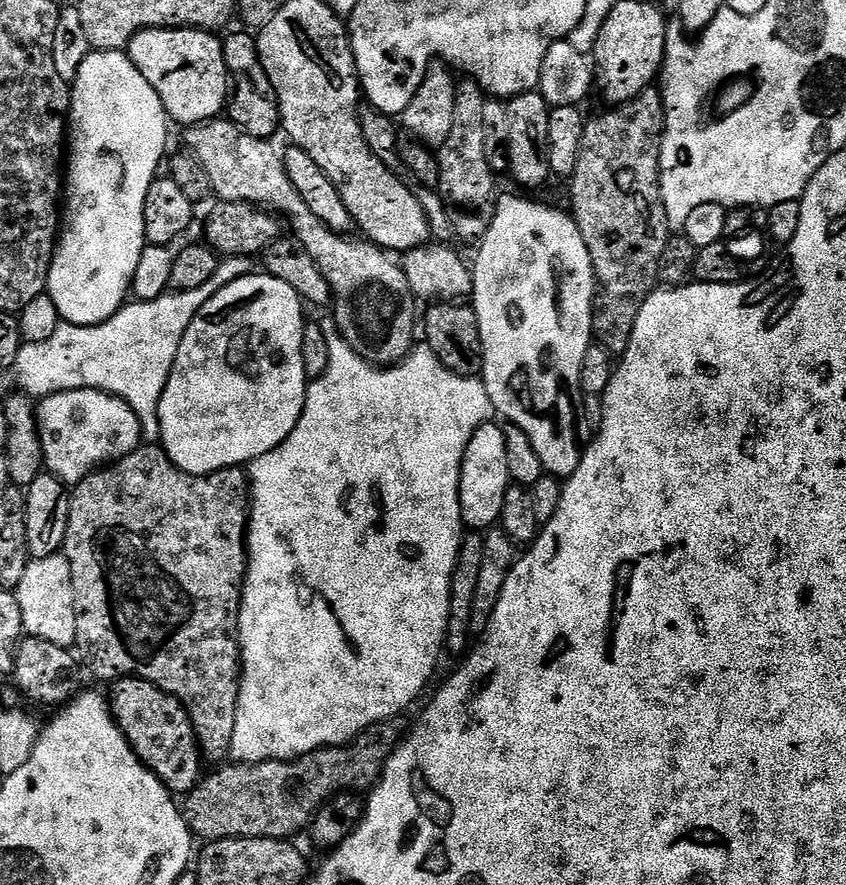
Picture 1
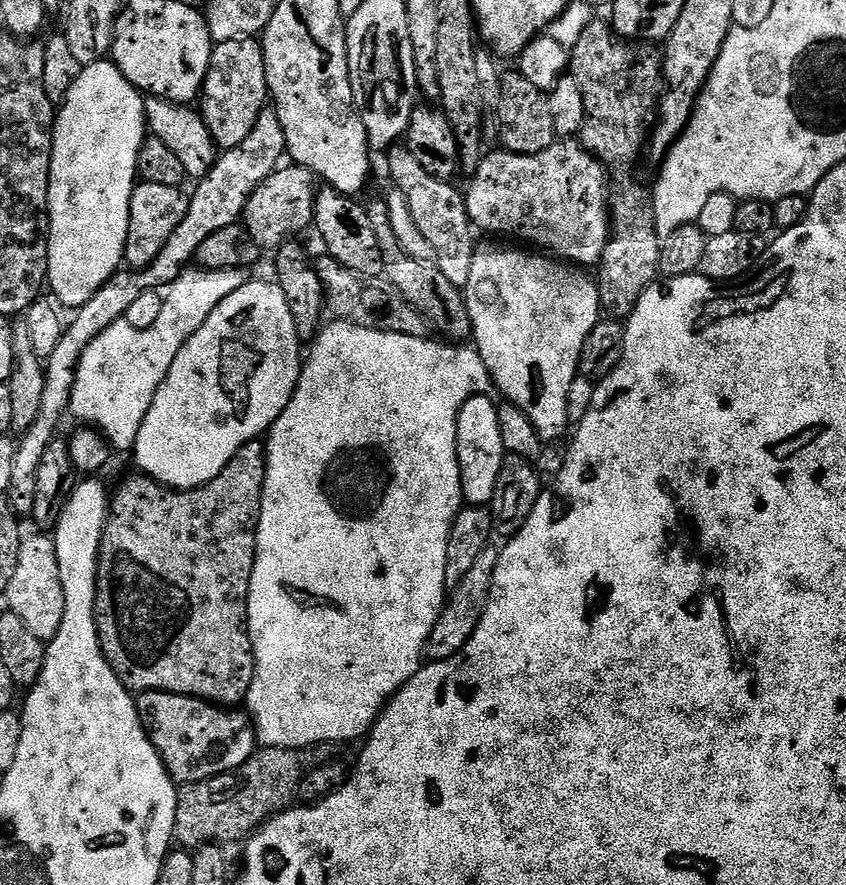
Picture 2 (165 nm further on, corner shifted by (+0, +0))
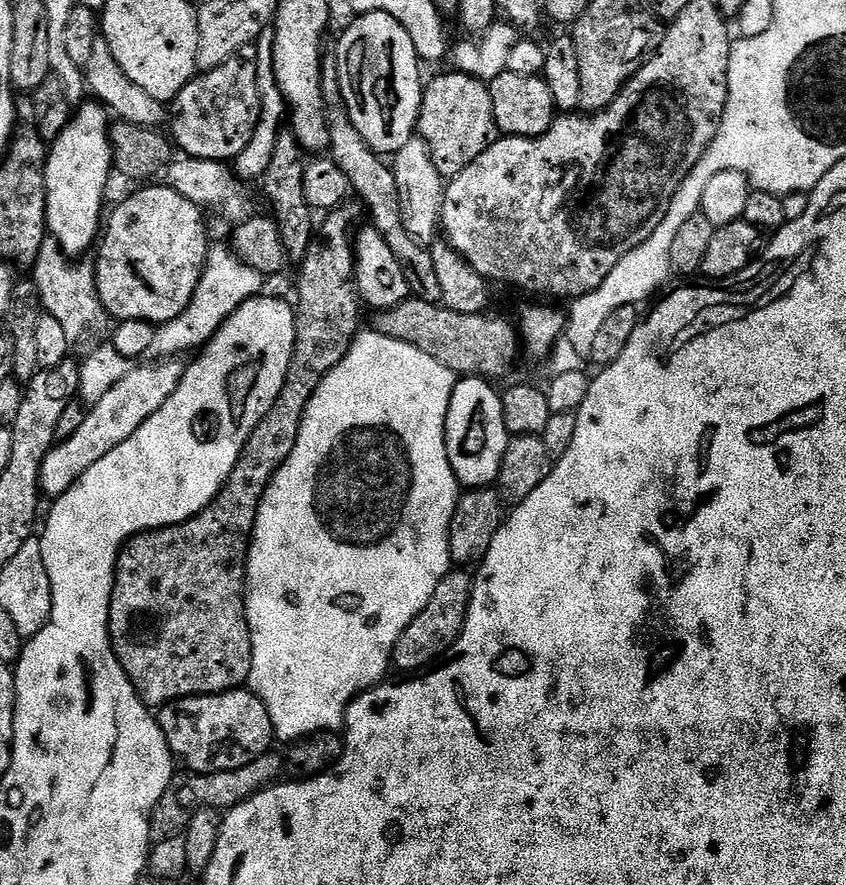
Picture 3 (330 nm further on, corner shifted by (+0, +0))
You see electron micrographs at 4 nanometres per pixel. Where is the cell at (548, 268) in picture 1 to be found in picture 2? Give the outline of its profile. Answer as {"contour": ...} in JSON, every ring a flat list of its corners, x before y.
{"contour":[[484,242,477,243,474,262,470,262,470,282,466,282,466,286,462,290,464,301,470,310,474,347,476,351,480,353,482,362,486,366,486,370,492,379,495,391,500,391,501,394,504,395,503,399,507,401,507,403,518,406,518,410,522,410,522,414,526,414,526,418,530,418,530,422,534,422,534,430,538,430,541,440,545,442,556,442,559,441,556,439,558,439,564,431,567,433,570,428,568,399,570,398,571,387,574,385,580,370,582,346,586,346,586,338,590,338,594,326,599,324,602,319,600,289,597,281,593,279,593,277,591,280,591,278,584,273,587,271,581,270,579,267,573,266,567,262,561,262,551,255,541,254,536,250,525,250,520,246,512,246,516,248,503,248,503,246,500,245,503,243,492,243,496,244,484,244]]}

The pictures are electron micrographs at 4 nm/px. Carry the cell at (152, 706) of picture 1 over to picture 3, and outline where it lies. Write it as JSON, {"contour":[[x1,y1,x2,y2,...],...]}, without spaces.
{"contour":[[243,687,233,688,230,692,221,692,215,696,188,696,185,700,172,700,164,705,158,712,158,723,162,734,166,738,168,748,172,751,173,761,177,765,180,764,181,769,187,770,189,773,195,774,218,774,219,772,233,772,234,770,242,770,242,766,250,766,250,762,254,762,260,756,269,755,271,744,274,744,274,733,272,731,272,723,270,722,270,714,268,708,256,697,256,693,251,690,245,690]]}

